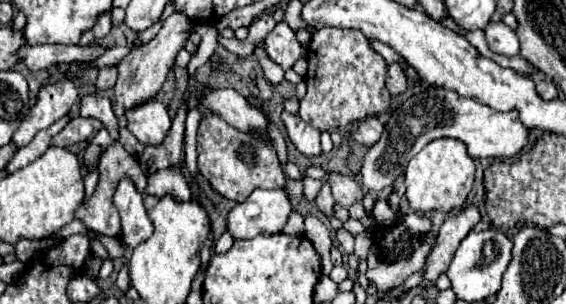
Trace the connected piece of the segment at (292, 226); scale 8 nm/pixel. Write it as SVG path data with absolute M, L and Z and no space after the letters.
M294 211L282 231L284 231L286 235L294 235L294 237L296 237L296 235L304 235L304 217L302 217L298 211Z

